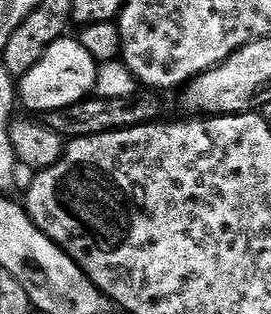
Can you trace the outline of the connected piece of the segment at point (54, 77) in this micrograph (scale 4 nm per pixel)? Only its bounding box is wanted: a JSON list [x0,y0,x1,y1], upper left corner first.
[17,36,99,116]

